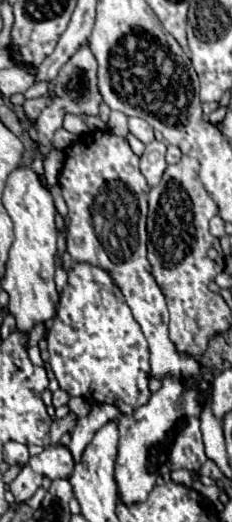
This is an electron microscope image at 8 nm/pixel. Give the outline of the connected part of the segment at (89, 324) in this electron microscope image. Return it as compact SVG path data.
M73 263L69 271L69 281L61 293L57 317L47 335L49 341L49 365L59 381L61 389L65 389L71 397L83 397L87 401L115 405L123 415L131 415L137 407L145 405L151 397L149 391L149 349L147 339L133 319L129 305L123 299L123 293L113 283L111 275L89 263Z

